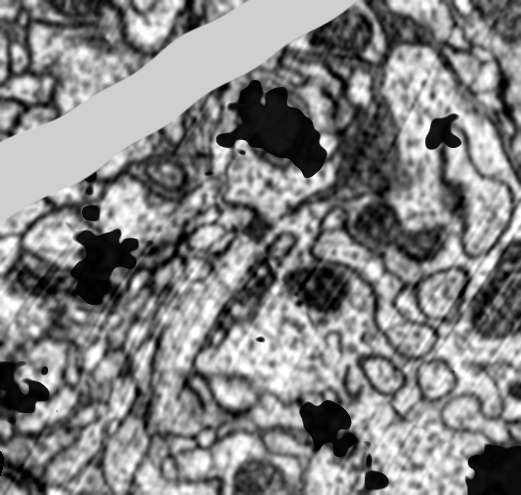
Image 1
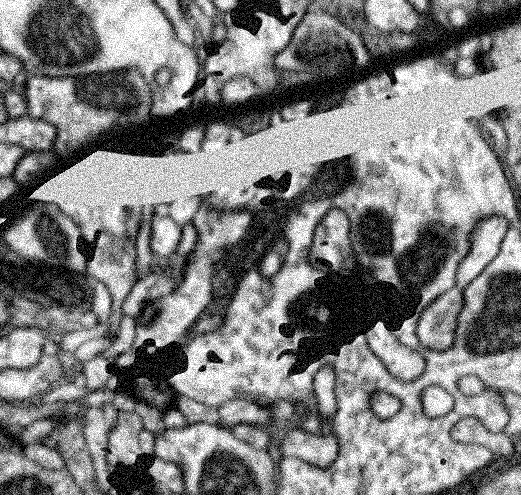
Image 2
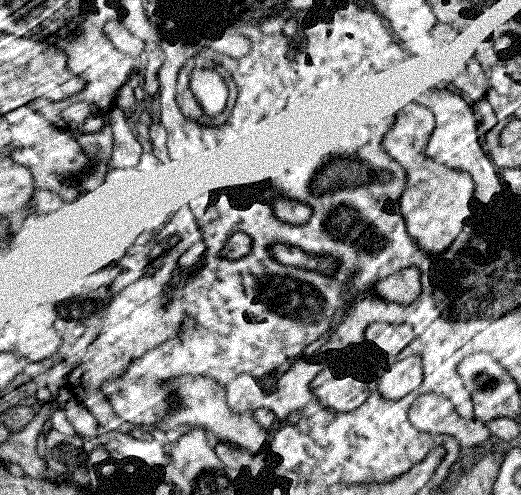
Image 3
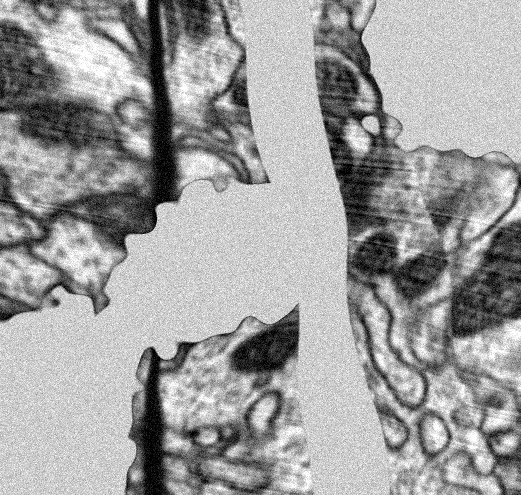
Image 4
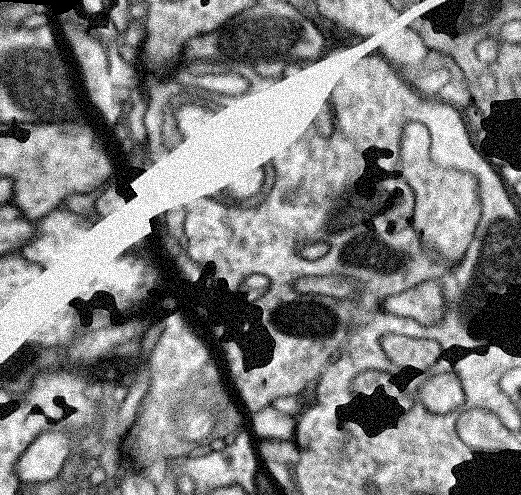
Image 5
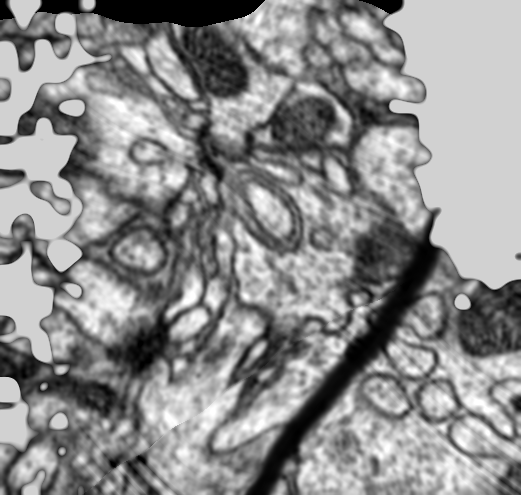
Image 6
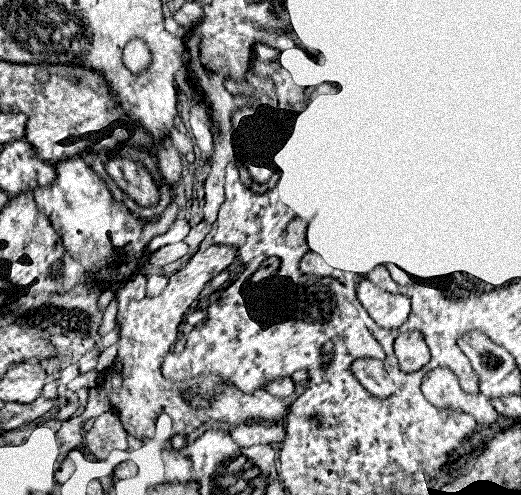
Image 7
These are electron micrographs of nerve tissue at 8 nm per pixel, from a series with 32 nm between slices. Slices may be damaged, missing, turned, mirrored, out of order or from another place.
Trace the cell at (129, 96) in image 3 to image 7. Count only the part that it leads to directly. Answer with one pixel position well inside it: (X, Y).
(69, 107)

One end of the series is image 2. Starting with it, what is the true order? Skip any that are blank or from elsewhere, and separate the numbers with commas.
2, 4, 1, 7, 6, 5, 3

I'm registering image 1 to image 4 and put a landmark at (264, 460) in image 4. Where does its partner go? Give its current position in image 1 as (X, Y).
(358, 428)

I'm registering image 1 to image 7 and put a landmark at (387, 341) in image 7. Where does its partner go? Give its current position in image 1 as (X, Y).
(407, 369)

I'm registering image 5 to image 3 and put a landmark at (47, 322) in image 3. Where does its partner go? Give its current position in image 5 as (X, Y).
(85, 390)

